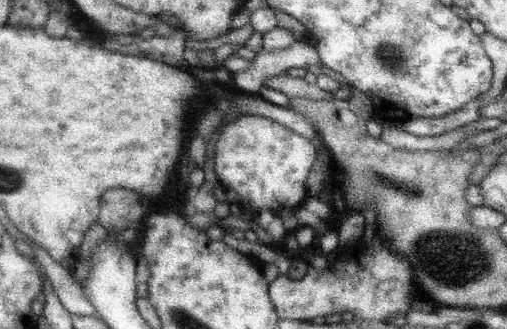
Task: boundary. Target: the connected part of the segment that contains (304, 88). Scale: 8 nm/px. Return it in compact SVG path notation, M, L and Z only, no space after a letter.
M287 74L274 76L264 81L264 86L283 93L289 98L305 98L311 100L333 100L330 92L322 91L316 84L307 83L304 79L293 78Z

